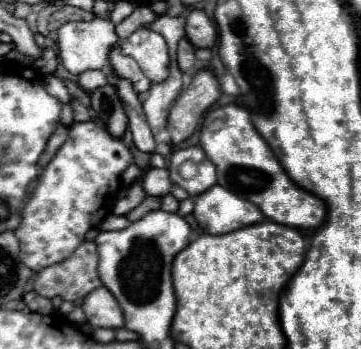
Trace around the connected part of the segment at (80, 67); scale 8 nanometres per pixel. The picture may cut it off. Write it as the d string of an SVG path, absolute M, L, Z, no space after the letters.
M94 18L90 22L68 22L58 30L58 52L64 68L70 74L82 74L86 70L102 70L108 66L110 50L118 46L118 34L114 30L116 26L110 20Z

